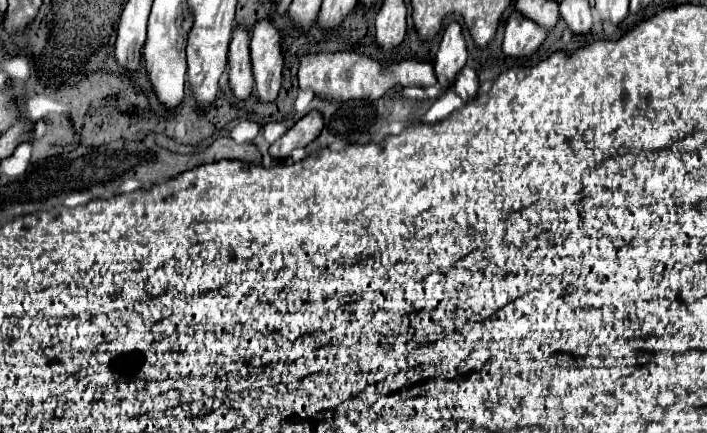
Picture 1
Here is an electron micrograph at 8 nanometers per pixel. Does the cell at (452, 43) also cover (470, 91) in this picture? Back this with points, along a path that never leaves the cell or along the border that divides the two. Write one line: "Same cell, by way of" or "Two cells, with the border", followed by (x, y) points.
Two cells, with the border (450, 89), (450, 87), (455, 83), (455, 78), (457, 78), (457, 74), (459, 74), (459, 72), (466, 65)

